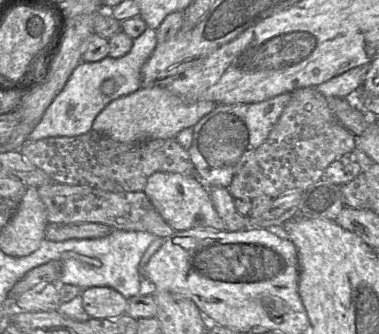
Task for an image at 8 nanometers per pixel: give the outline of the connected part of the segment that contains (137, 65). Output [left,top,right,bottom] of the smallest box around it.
[27,27,156,142]

